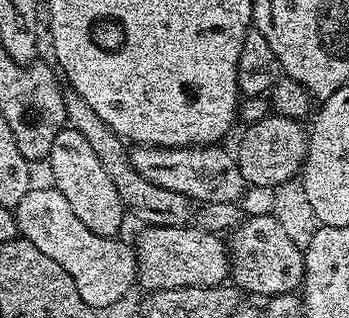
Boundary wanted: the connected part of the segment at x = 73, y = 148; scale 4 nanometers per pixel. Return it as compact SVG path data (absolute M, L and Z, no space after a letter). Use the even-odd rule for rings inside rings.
M65 128L56 135L52 142L52 151L48 158L50 165L50 177L53 188L68 199L68 204L72 206L72 211L88 227L88 231L96 231L96 235L105 237L118 237L122 229L122 217L124 210L120 195L116 195L116 187L104 171L104 163L100 163L100 158L96 156L96 151L92 151L92 146L84 140L84 135L80 131L72 128Z

